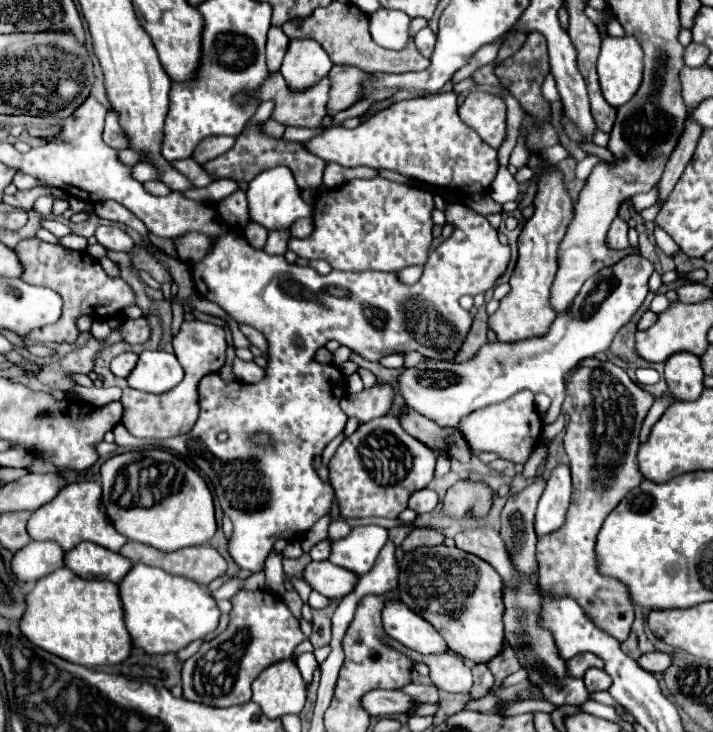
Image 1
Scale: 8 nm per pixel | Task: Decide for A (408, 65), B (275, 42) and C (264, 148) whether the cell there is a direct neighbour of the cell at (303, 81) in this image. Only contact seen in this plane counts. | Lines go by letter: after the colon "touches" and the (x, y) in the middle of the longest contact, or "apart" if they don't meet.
A: touches (319, 45)
B: touches (284, 55)
C: apart

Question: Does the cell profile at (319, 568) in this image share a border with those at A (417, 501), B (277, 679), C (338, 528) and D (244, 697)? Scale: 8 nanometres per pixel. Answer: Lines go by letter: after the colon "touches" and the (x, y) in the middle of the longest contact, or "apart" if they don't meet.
A: apart
B: apart
C: apart
D: apart

